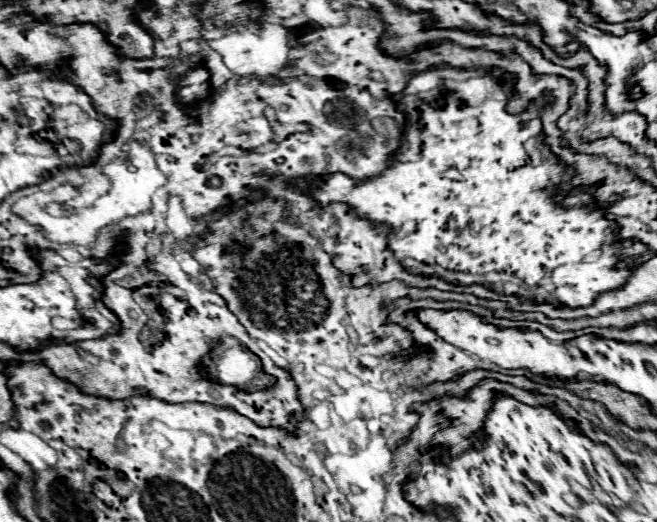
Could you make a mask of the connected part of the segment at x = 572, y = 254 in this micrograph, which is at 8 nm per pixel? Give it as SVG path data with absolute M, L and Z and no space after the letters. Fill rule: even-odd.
M448 103L442 109L436 105L424 105L422 125L426 131L422 133L424 149L418 163L398 163L370 181L356 181L348 175L334 173L326 179L302 179L300 183L312 185L310 195L320 205L346 201L366 219L376 219L378 223L386 223L394 229L414 227L416 231L404 237L396 237L396 231L390 233L390 249L410 273L436 275L456 285L482 283L502 295L520 293L524 297L532 297L534 301L548 301L554 295L554 299L570 307L584 307L600 293L624 285L630 271L614 269L614 259L584 261L588 255L602 249L608 237L608 223L602 219L606 209L598 204L582 209L556 207L562 197L554 197L552 189L556 183L570 177L572 169L566 169L565 165L556 161L554 166L530 167L538 166L543 154L539 152L539 144L543 145L542 136L538 135L540 109L540 105L532 103L522 115L508 115L504 105L498 105L490 107L490 115L484 115L480 107L460 107L458 103ZM449 169L458 171L460 177L444 177L442 173Z

